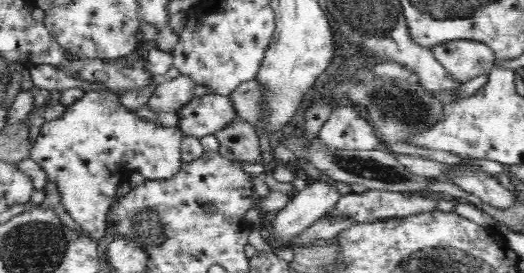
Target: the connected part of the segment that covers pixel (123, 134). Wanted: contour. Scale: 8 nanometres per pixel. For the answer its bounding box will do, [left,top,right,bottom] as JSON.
[29,89,184,242]

